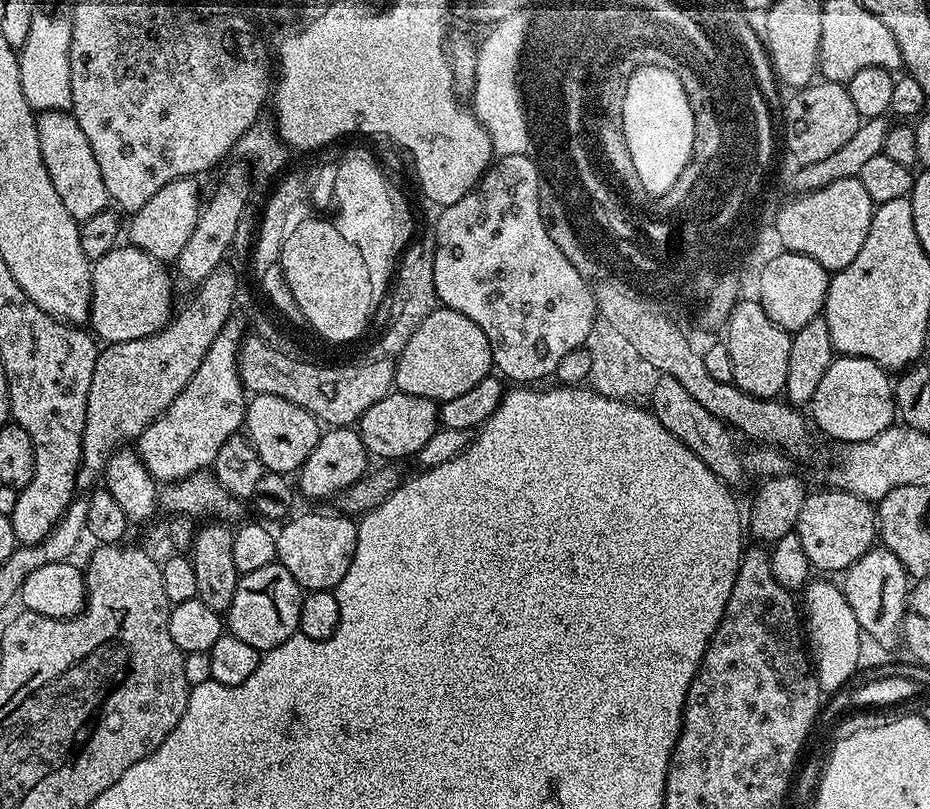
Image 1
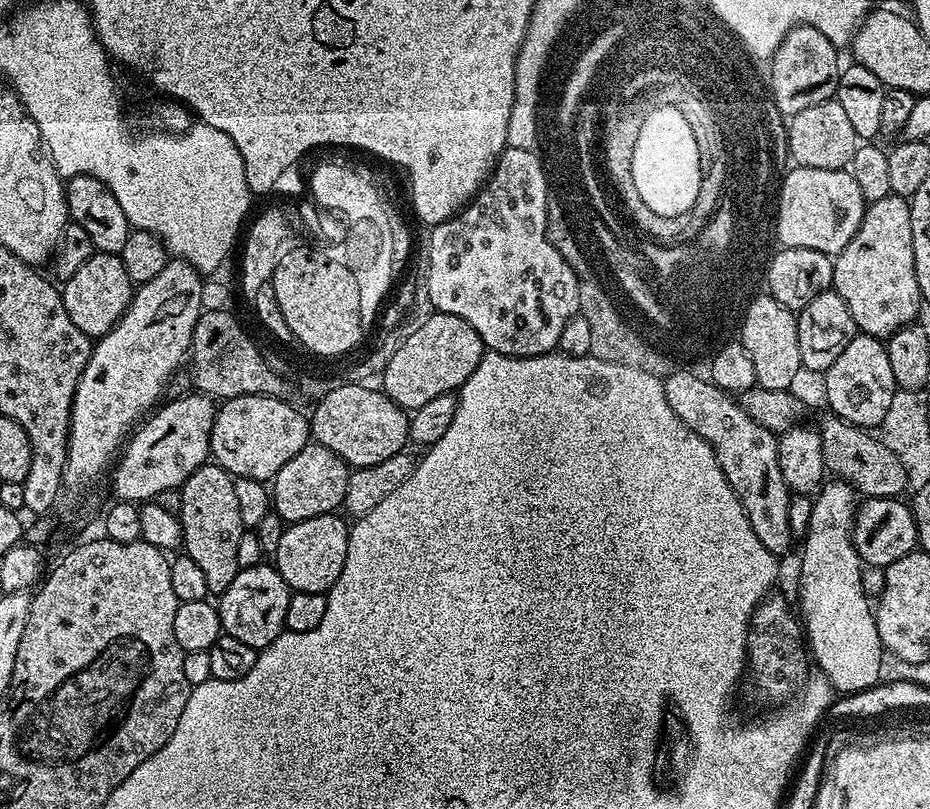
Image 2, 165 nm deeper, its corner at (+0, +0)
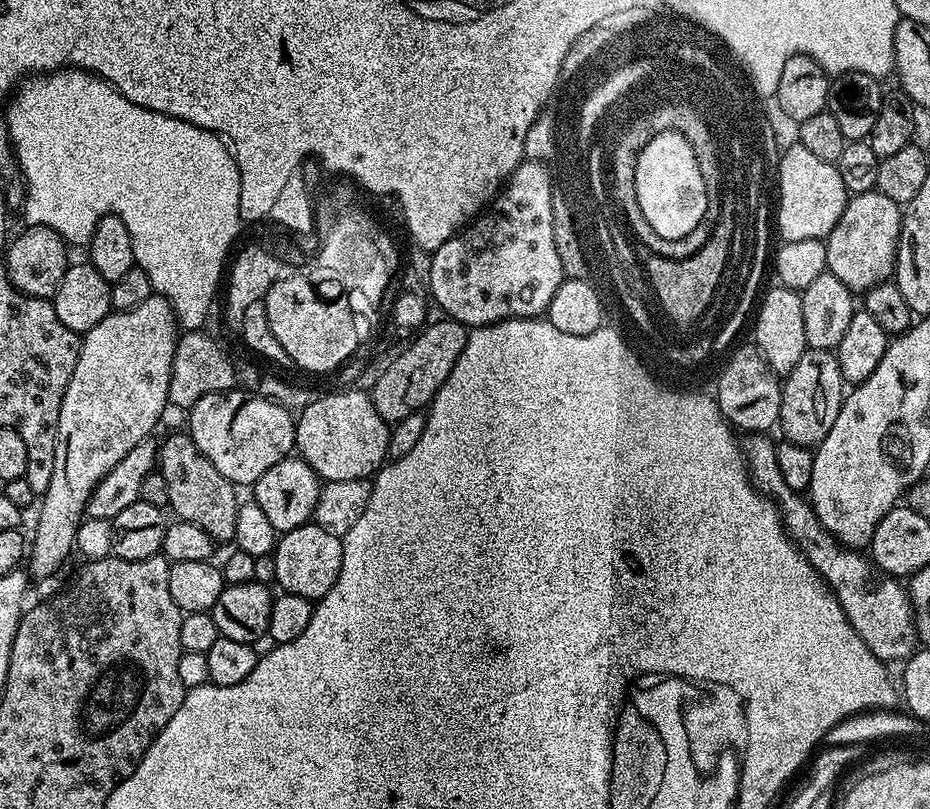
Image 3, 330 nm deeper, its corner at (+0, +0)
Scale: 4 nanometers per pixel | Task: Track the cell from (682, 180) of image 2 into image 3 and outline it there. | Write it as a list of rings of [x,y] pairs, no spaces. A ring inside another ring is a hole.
[[[667,130],[659,133],[656,137],[650,138],[645,143],[645,148],[637,156],[636,173],[634,174],[636,183],[636,196],[638,206],[641,207],[641,214],[644,215],[643,223],[652,227],[652,232],[656,236],[661,236],[664,240],[680,240],[691,237],[692,232],[700,223],[706,220],[708,215],[708,205],[710,199],[703,181],[702,173],[699,169],[698,158],[686,140],[682,132]]]

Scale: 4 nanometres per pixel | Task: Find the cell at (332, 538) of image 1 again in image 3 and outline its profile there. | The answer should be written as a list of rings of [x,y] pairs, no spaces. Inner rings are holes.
[[[315,522],[283,533],[276,541],[276,551],[271,555],[277,570],[275,583],[281,585],[284,592],[298,594],[313,602],[321,600],[330,590],[330,586],[334,586],[338,570],[342,570],[343,545],[341,537]]]

